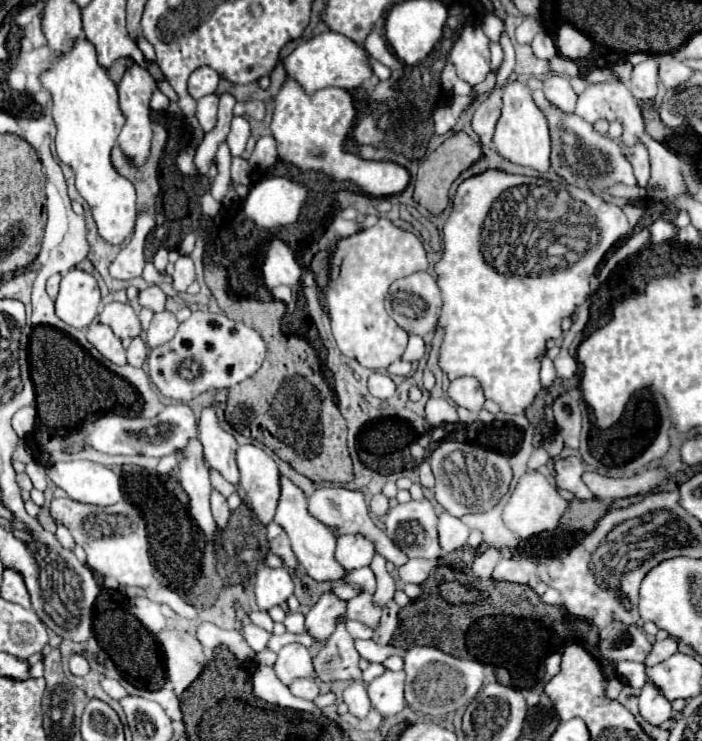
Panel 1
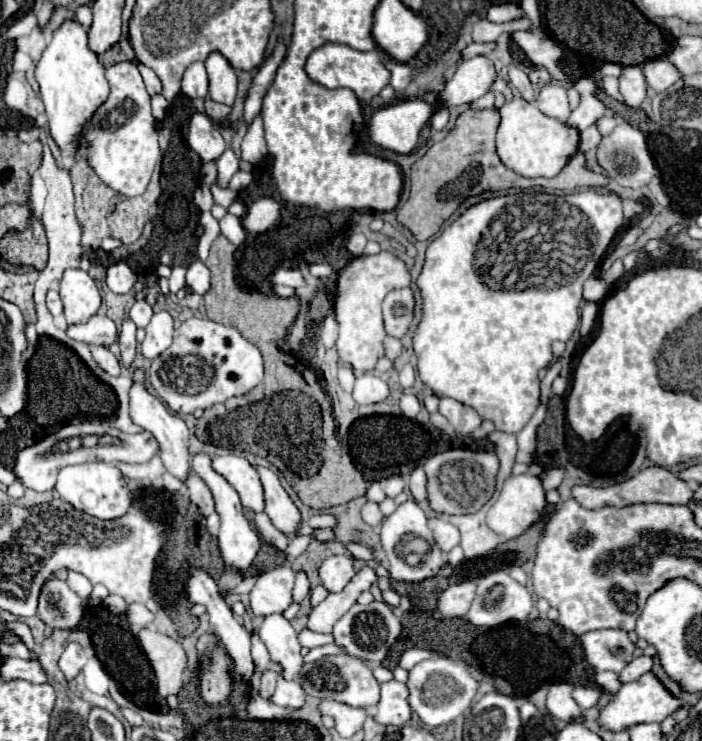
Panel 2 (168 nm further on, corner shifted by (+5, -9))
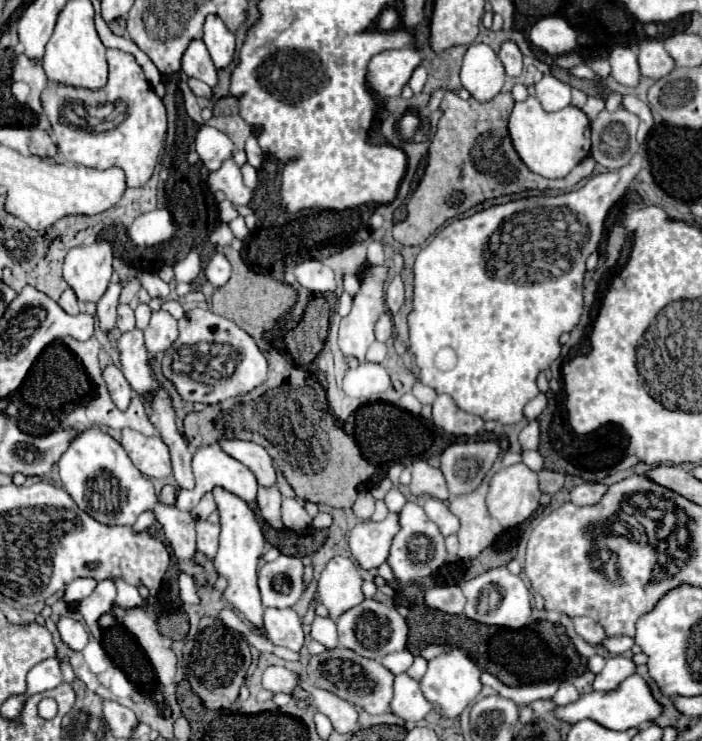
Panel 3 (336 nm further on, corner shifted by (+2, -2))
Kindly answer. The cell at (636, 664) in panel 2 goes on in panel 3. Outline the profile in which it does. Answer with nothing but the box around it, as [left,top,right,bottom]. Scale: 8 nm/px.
[593,655,637,691]

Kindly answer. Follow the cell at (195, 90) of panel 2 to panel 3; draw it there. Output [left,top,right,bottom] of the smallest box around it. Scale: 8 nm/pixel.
[181,41,217,87]

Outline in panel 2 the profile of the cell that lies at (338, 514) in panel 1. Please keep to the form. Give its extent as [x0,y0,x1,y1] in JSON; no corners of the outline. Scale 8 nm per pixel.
[308,514,336,528]

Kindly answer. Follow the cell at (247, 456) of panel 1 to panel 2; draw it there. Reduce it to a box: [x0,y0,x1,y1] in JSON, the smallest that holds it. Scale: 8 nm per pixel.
[212,456,264,512]

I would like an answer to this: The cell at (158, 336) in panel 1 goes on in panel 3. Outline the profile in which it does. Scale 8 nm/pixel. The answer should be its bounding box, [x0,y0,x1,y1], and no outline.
[145,309,177,353]

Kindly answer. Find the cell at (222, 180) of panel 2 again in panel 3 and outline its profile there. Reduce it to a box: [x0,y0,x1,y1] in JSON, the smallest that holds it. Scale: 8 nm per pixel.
[207,157,251,205]

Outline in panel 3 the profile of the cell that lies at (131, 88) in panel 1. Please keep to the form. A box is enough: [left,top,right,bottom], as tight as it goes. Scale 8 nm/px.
[43,49,167,187]

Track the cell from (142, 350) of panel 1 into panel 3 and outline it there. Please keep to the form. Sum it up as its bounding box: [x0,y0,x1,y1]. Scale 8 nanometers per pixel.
[117,305,135,333]

